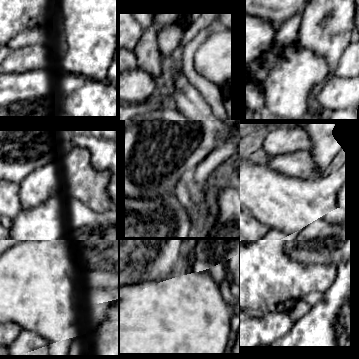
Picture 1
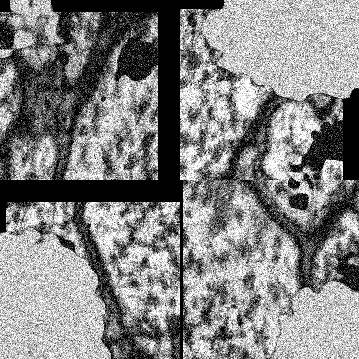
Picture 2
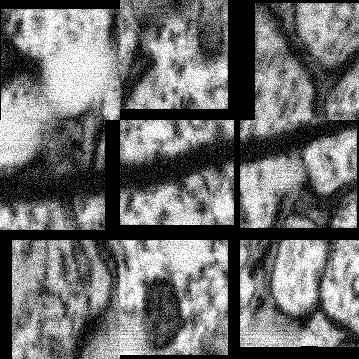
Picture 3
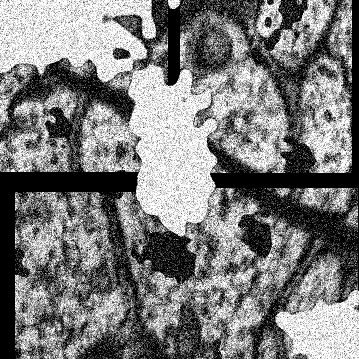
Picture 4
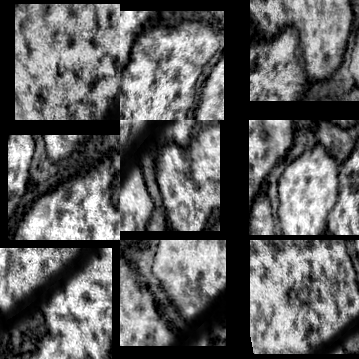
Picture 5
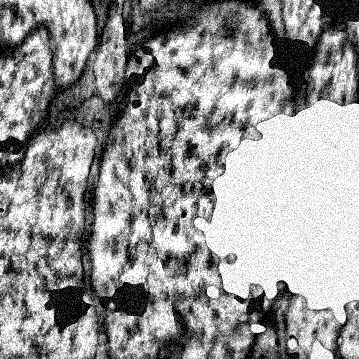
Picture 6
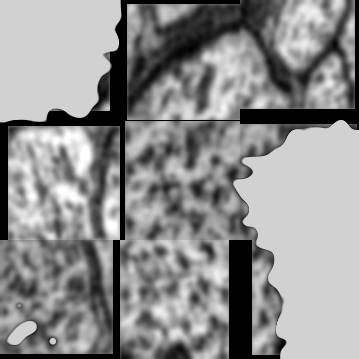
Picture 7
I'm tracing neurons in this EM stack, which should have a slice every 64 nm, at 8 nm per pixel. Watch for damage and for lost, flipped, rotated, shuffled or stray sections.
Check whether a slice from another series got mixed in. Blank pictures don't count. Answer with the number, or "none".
1

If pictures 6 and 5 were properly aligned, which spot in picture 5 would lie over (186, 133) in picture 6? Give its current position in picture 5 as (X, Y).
(107, 54)

